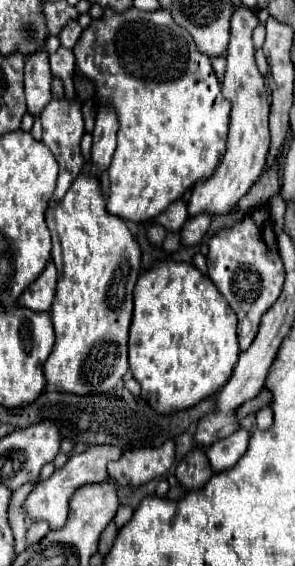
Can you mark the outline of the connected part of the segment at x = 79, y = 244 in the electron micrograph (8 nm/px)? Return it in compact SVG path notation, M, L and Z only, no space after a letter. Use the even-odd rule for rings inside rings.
M81 173L75 179L73 187L67 191L67 195L47 209L47 227L49 227L49 231L53 235L53 261L55 261L57 271L59 271L59 281L57 281L57 293L55 293L53 305L51 305L51 319L53 319L53 327L55 327L55 345L53 345L53 351L51 351L49 359L43 365L45 379L47 379L49 385L55 385L57 391L73 393L73 395L93 395L93 393L113 391L115 385L125 377L125 373L129 369L129 365L127 365L127 335L129 335L131 311L133 311L133 287L135 287L135 281L137 281L139 269L141 269L139 243L135 241L135 237L131 235L131 231L129 231L129 227L127 227L127 223L123 219L113 217L111 213L107 213L105 199L101 195L101 187L99 187L99 179L91 177L89 173Z

